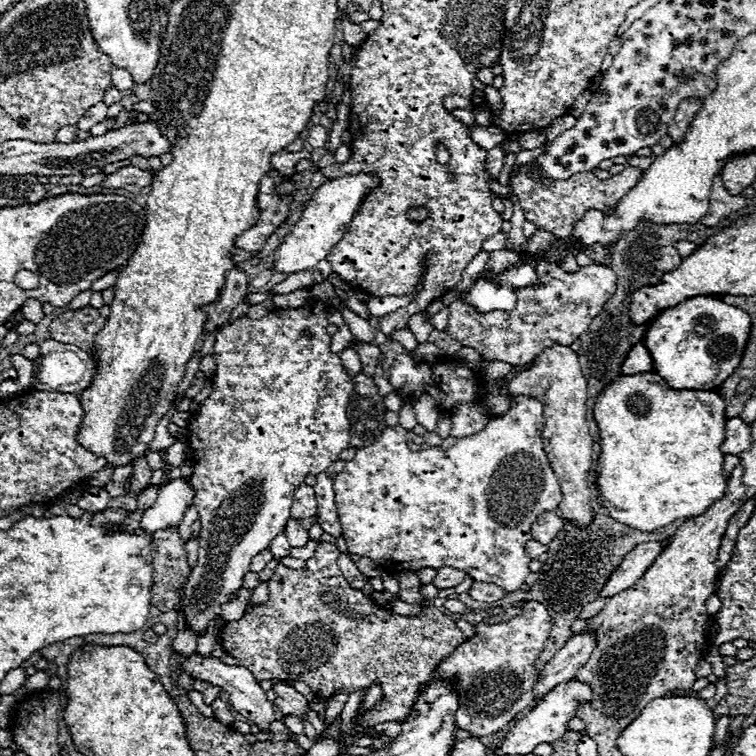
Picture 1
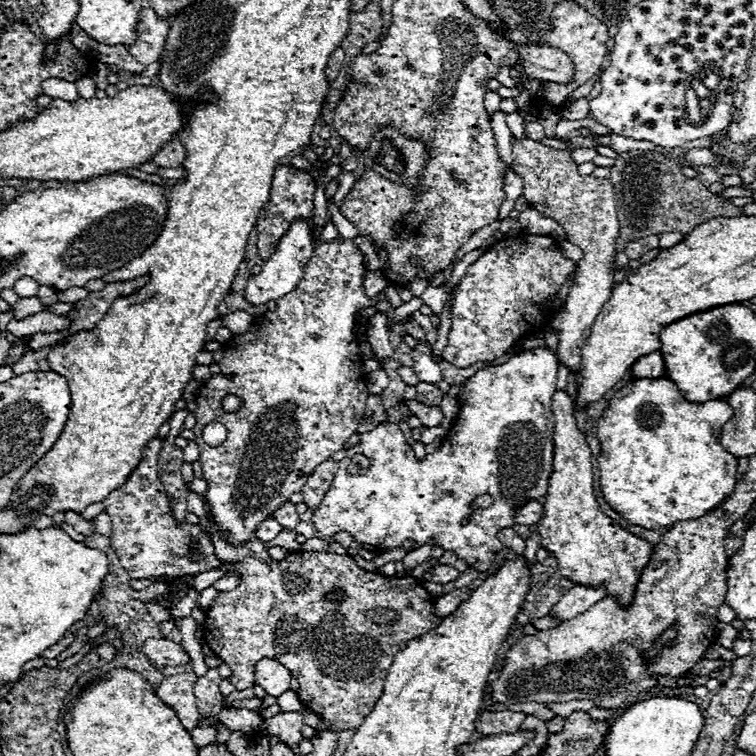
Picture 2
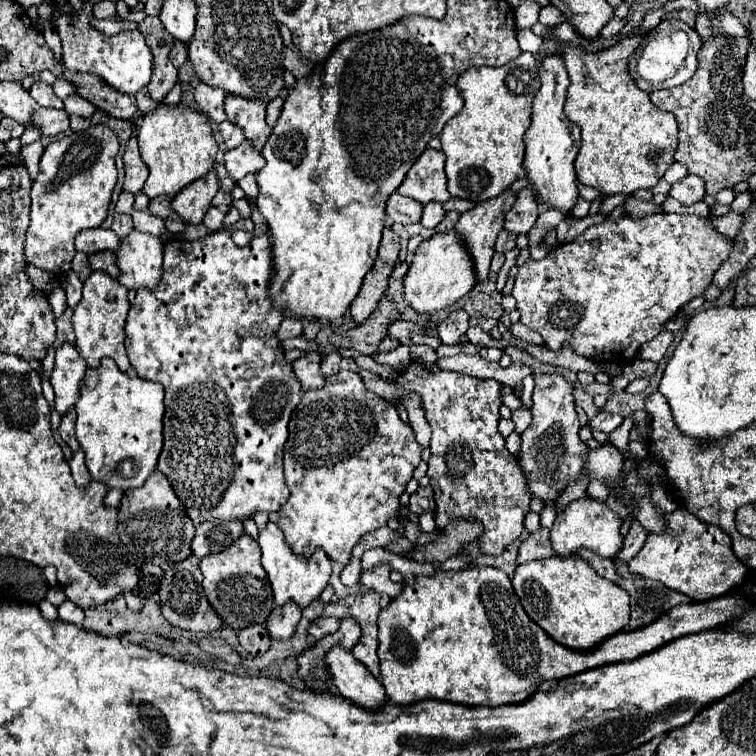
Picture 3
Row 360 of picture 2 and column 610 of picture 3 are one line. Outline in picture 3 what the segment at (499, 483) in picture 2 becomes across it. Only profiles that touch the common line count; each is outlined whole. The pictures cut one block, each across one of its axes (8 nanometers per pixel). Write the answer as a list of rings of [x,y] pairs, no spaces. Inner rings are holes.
[[[584,494],[582,498],[570,502],[562,512],[558,512],[554,526],[550,530],[554,554],[570,556],[582,548],[590,548],[592,552],[600,554],[602,558],[614,558],[624,546],[624,536],[620,532],[620,526],[622,526],[622,518],[608,506],[608,502],[600,502],[600,500]]]

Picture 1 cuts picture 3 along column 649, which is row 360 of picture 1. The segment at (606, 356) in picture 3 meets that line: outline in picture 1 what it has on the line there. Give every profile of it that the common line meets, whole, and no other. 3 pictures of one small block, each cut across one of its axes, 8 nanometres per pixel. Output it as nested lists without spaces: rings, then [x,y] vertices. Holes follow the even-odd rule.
[[[312,300],[300,308],[276,308],[274,312],[262,316],[260,320],[250,320],[246,316],[238,318],[234,324],[224,324],[218,328],[216,332],[216,344],[214,344],[214,358],[216,358],[216,374],[214,374],[214,380],[212,380],[212,394],[208,400],[200,402],[200,408],[198,412],[194,414],[192,418],[192,424],[188,424],[188,446],[192,448],[194,452],[194,470],[192,470],[192,476],[190,476],[190,486],[196,490],[194,494],[194,506],[200,514],[200,524],[202,524],[202,530],[200,530],[200,556],[198,556],[198,564],[196,568],[192,570],[192,574],[188,576],[186,584],[184,584],[184,590],[182,590],[182,598],[178,602],[178,610],[184,612],[186,616],[186,622],[198,632],[202,634],[208,620],[212,620],[214,616],[220,616],[220,606],[224,602],[230,602],[228,600],[228,594],[230,592],[238,592],[242,588],[242,576],[250,570],[250,560],[266,550],[272,542],[274,536],[282,534],[284,532],[284,526],[286,522],[290,520],[290,506],[292,506],[292,496],[294,496],[294,490],[306,480],[308,474],[320,474],[322,470],[326,470],[330,464],[334,464],[338,460],[338,456],[350,448],[350,422],[348,422],[348,416],[346,416],[346,404],[350,400],[350,394],[354,390],[354,380],[348,376],[346,368],[342,366],[340,362],[340,356],[330,352],[330,334],[326,332],[326,326],[328,326],[328,306],[320,300]],[[300,328],[310,328],[312,330],[312,336],[306,338],[306,336],[300,336]]]

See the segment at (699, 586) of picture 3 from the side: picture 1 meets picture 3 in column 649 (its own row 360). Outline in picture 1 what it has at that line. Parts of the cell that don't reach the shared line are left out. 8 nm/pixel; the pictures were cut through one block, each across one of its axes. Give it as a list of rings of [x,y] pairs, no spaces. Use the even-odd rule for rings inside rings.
[[[552,346],[546,348],[530,370],[520,372],[510,380],[510,394],[532,394],[544,404],[544,428],[542,442],[548,454],[550,466],[560,480],[562,486],[562,502],[558,504],[558,514],[562,520],[572,522],[578,528],[586,528],[592,524],[594,514],[590,506],[590,484],[588,472],[592,466],[592,436],[586,426],[586,392],[588,382],[580,370],[578,356],[568,346]]]

